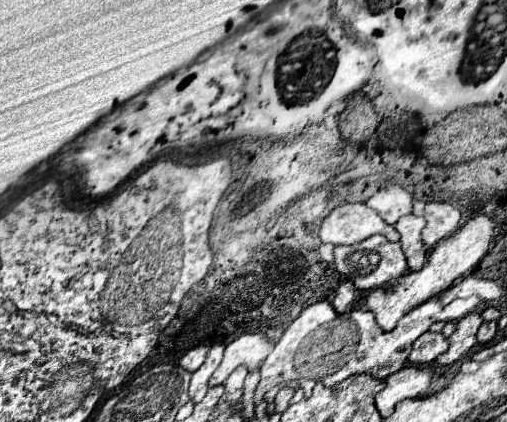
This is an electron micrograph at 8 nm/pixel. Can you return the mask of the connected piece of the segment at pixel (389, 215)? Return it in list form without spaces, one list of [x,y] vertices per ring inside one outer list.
[[[388,185],[388,187],[376,191],[366,201],[366,205],[376,209],[386,223],[394,225],[402,215],[412,213],[412,195],[406,189],[402,189],[400,185]]]

